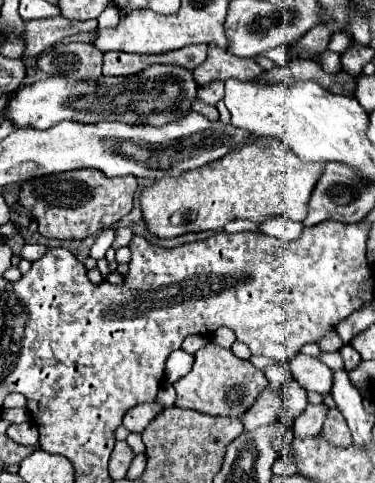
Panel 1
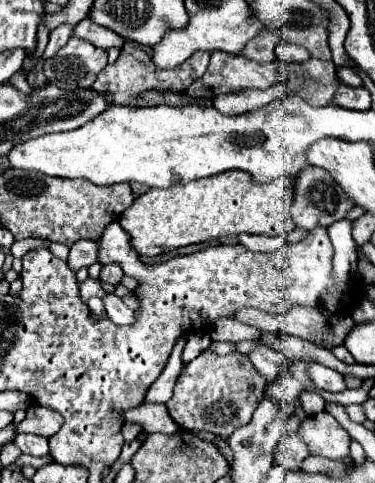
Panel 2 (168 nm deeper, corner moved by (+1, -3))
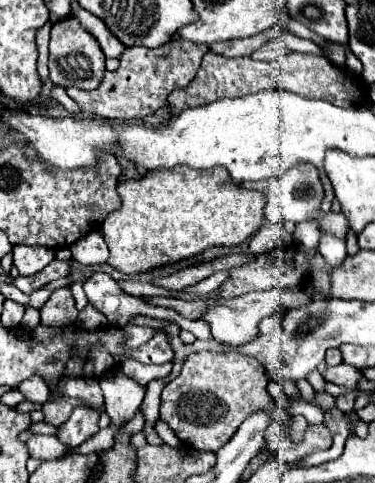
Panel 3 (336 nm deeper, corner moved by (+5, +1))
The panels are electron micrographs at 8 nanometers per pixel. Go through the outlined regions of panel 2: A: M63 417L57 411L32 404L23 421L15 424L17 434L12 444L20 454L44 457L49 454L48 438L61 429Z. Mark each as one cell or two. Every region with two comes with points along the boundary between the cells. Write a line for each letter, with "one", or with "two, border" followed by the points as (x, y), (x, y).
A: two, border (17, 434), (19, 432), (35, 433), (47, 438)

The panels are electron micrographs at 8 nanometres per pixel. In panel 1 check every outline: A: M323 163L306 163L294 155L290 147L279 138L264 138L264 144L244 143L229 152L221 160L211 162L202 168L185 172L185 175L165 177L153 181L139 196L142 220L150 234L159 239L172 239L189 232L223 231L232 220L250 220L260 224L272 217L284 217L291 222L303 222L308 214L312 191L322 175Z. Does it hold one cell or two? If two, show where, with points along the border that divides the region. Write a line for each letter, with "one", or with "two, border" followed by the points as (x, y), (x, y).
A: one

